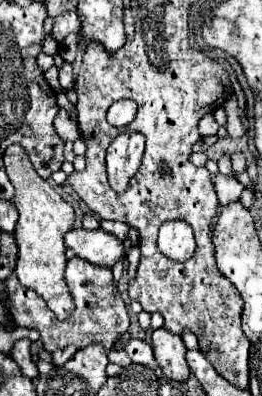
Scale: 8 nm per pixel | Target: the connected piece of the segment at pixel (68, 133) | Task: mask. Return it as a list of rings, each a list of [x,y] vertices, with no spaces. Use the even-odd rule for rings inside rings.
[[[60,115],[60,117],[54,121],[54,127],[56,127],[56,133],[58,133],[64,141],[72,141],[72,143],[74,143],[74,139],[80,137],[78,125],[72,123],[66,115]]]

